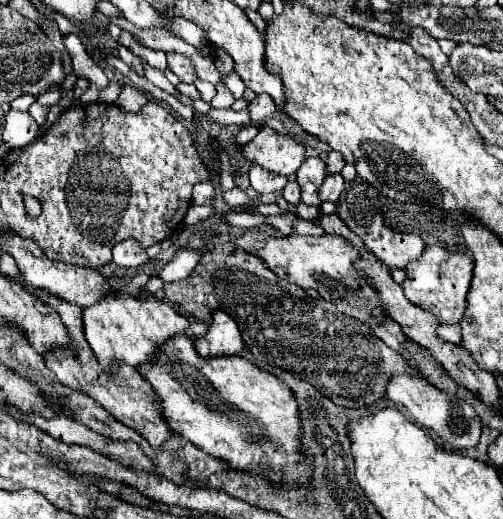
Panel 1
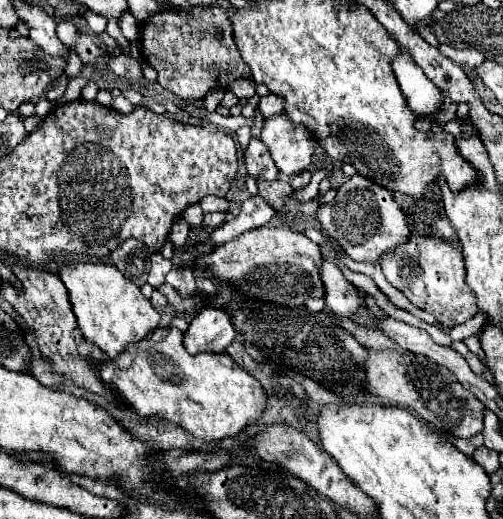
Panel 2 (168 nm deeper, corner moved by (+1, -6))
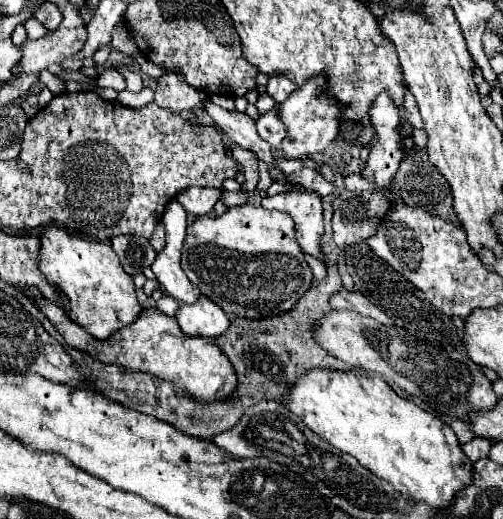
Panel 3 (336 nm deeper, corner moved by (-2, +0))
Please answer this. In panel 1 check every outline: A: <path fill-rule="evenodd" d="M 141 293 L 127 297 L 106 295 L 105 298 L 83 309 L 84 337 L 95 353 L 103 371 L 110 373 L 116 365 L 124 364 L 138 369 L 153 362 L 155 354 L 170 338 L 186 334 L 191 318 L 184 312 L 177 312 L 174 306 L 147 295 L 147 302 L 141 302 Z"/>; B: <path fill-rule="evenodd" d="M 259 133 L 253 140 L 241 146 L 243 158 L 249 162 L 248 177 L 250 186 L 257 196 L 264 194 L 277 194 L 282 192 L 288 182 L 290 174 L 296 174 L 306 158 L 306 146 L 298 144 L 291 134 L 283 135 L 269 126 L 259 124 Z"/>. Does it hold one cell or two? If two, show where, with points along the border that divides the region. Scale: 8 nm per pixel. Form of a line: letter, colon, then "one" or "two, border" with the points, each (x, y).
A: one
B: two, border (250, 165), (254, 163), (268, 171), (287, 177)

